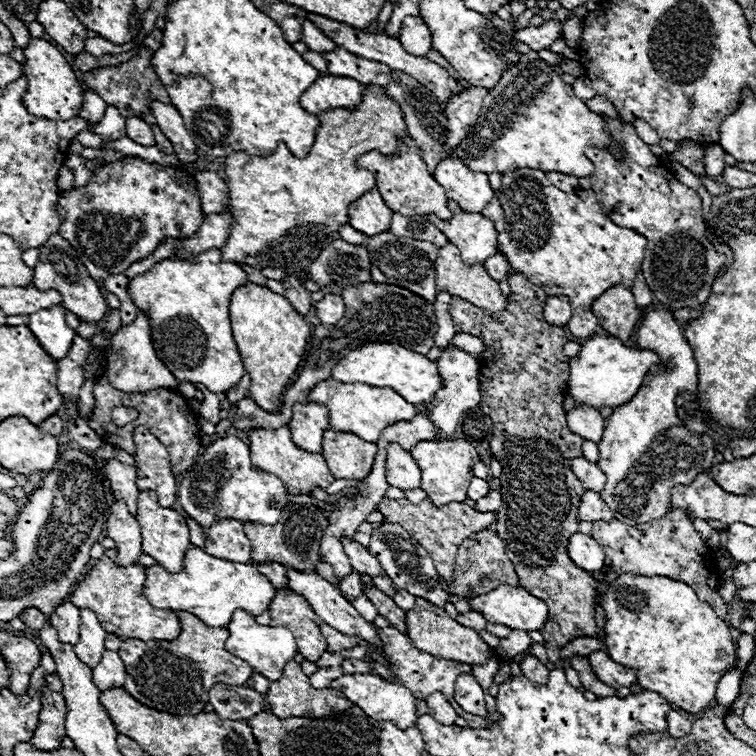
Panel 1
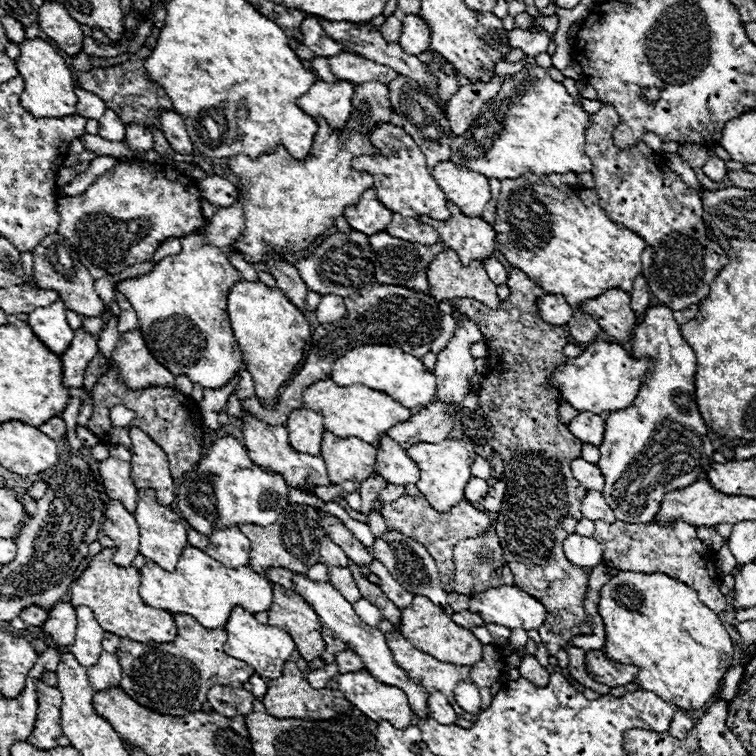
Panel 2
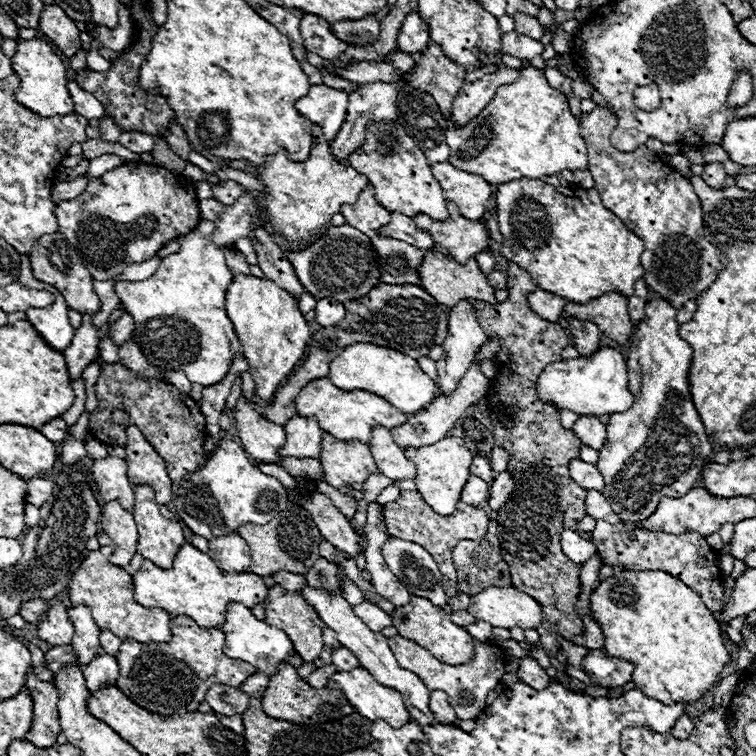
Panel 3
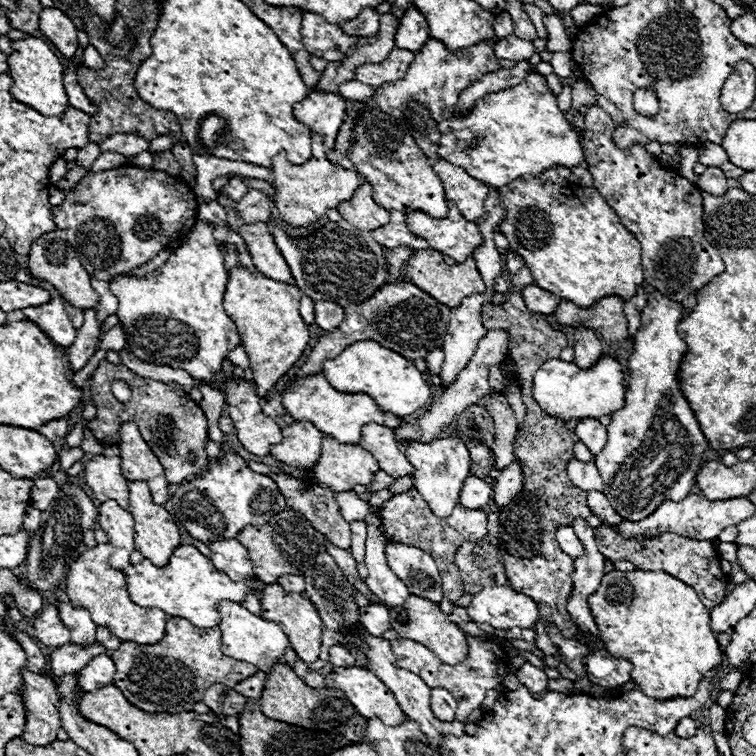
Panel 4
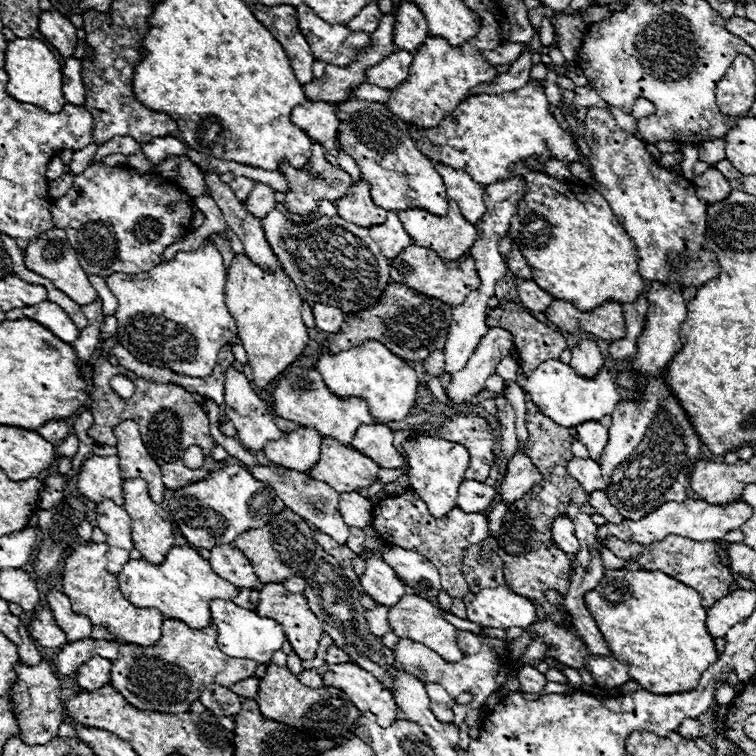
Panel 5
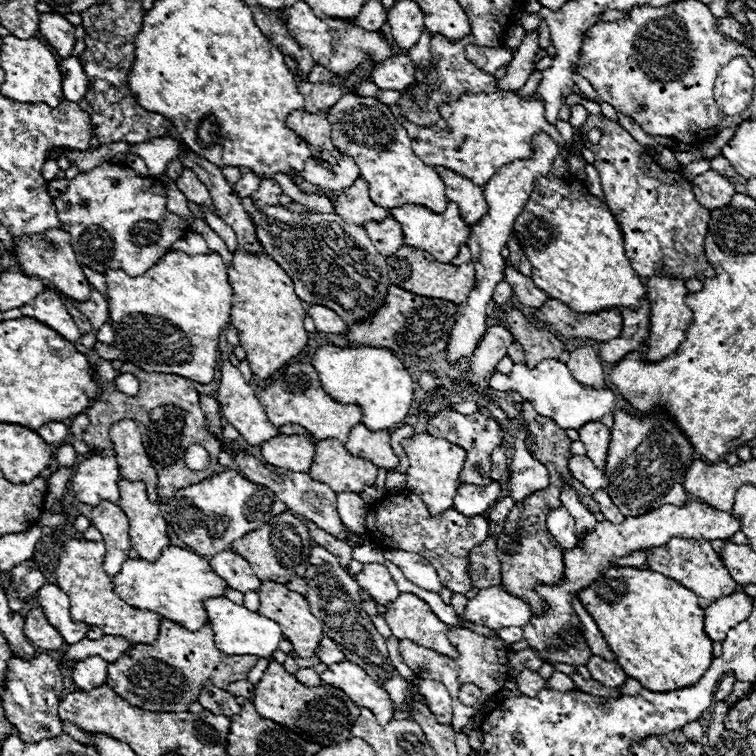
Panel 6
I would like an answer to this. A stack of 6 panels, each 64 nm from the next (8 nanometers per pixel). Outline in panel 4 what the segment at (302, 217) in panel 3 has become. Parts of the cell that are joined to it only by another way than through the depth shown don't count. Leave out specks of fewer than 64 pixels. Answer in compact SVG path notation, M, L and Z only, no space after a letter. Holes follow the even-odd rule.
M312 134L312 152L318 152L318 158L312 156L306 164L300 166L290 164L284 152L280 152L280 156L274 156L274 168L272 168L276 178L274 208L280 214L280 218L290 226L306 226L320 220L326 214L326 208L336 208L340 202L350 200L354 190L360 186L358 172L334 166L326 158L326 146L316 134Z

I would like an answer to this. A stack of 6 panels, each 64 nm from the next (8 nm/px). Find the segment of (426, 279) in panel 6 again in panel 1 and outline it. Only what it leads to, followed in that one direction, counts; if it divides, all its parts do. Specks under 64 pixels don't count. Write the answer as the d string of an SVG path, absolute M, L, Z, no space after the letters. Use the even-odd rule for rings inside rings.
M450 242L440 248L438 258L434 262L434 272L436 272L436 292L448 292L450 296L460 296L488 312L500 312L508 304L506 296L502 296L502 292L498 288L498 282L488 276L484 266L482 264L474 264L474 266L464 264L458 248Z

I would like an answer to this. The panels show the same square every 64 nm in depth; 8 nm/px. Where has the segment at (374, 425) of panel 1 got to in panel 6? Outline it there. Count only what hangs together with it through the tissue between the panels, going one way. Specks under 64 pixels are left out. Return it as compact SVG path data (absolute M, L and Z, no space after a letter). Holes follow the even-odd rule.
M288 364L288 366L284 366L282 376L278 380L256 390L256 398L262 404L268 420L276 428L280 428L284 424L300 424L308 432L312 432L312 436L318 442L328 440L328 438L336 438L338 442L344 444L348 440L350 428L362 422L362 412L358 406L354 406L354 404L342 406L342 404L334 402L324 392L312 364Z

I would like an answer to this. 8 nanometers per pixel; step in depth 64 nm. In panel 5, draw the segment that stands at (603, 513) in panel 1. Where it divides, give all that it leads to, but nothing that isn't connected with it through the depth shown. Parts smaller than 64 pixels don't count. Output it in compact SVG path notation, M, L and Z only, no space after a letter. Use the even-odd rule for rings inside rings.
M596 490L596 492L592 492L590 494L590 498L588 498L588 502L598 510L598 514L602 514L608 522L612 522L612 524L620 524L624 518L618 514L618 510L610 504L610 500L608 500L608 496L606 496L606 492L602 492L602 490Z

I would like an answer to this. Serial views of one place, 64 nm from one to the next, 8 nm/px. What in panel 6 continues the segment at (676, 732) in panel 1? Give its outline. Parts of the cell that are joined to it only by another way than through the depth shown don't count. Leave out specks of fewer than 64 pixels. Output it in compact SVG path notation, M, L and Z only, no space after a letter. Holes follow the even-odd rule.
M700 722L686 724L686 726L682 728L682 732L684 732L684 736L686 736L688 740L692 740L692 742L698 742L698 740L704 738L704 728L700 726Z

